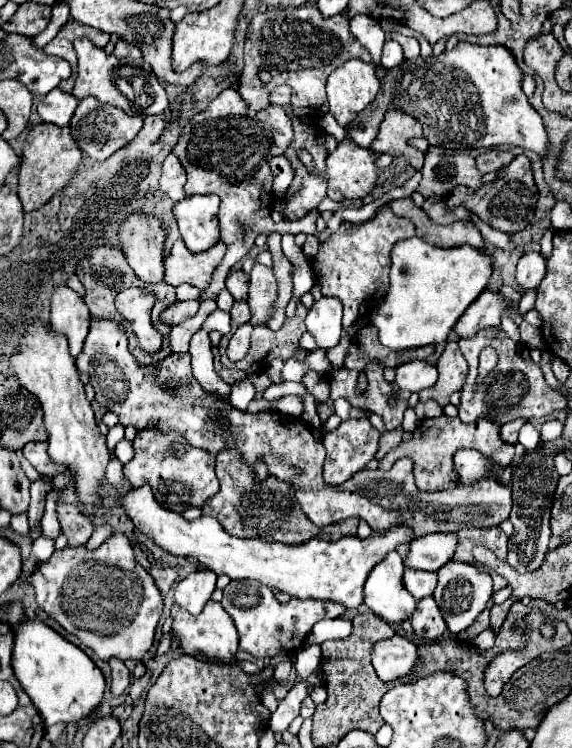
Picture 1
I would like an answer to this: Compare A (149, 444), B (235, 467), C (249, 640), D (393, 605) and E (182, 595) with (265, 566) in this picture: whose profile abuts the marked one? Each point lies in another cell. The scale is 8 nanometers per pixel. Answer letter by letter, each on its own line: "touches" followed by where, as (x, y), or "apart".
A: touches (155, 499)
B: touches (272, 540)
C: touches (320, 599)
D: touches (372, 569)
E: touches (209, 569)

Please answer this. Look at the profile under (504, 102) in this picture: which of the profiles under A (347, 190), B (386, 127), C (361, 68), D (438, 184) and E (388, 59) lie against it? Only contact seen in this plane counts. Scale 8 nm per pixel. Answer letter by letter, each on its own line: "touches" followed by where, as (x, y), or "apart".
A: touches (356, 143)
B: touches (402, 111)
C: touches (368, 104)
D: touches (456, 151)
E: touches (396, 66)

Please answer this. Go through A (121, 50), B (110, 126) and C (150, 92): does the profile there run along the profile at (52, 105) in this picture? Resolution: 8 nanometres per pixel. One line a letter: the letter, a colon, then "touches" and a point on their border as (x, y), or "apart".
A: apart
B: touches (73, 113)
C: touches (75, 97)

